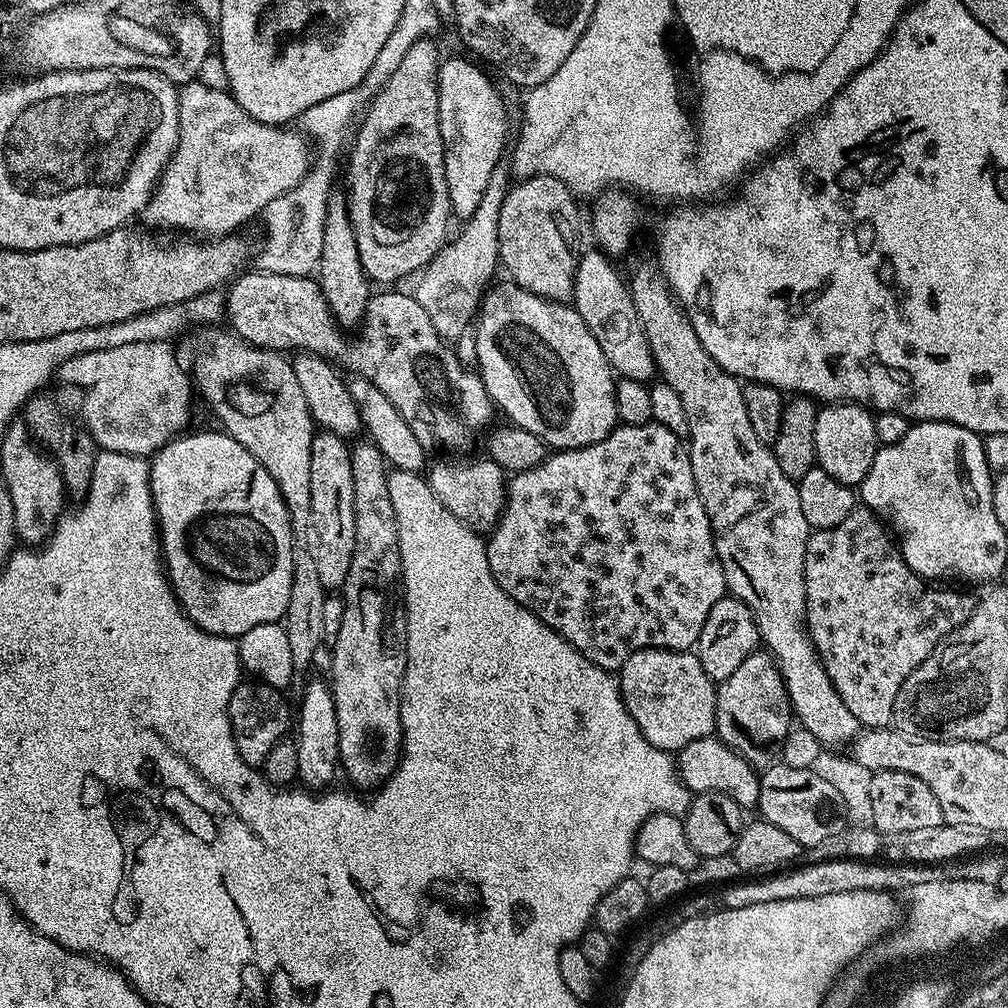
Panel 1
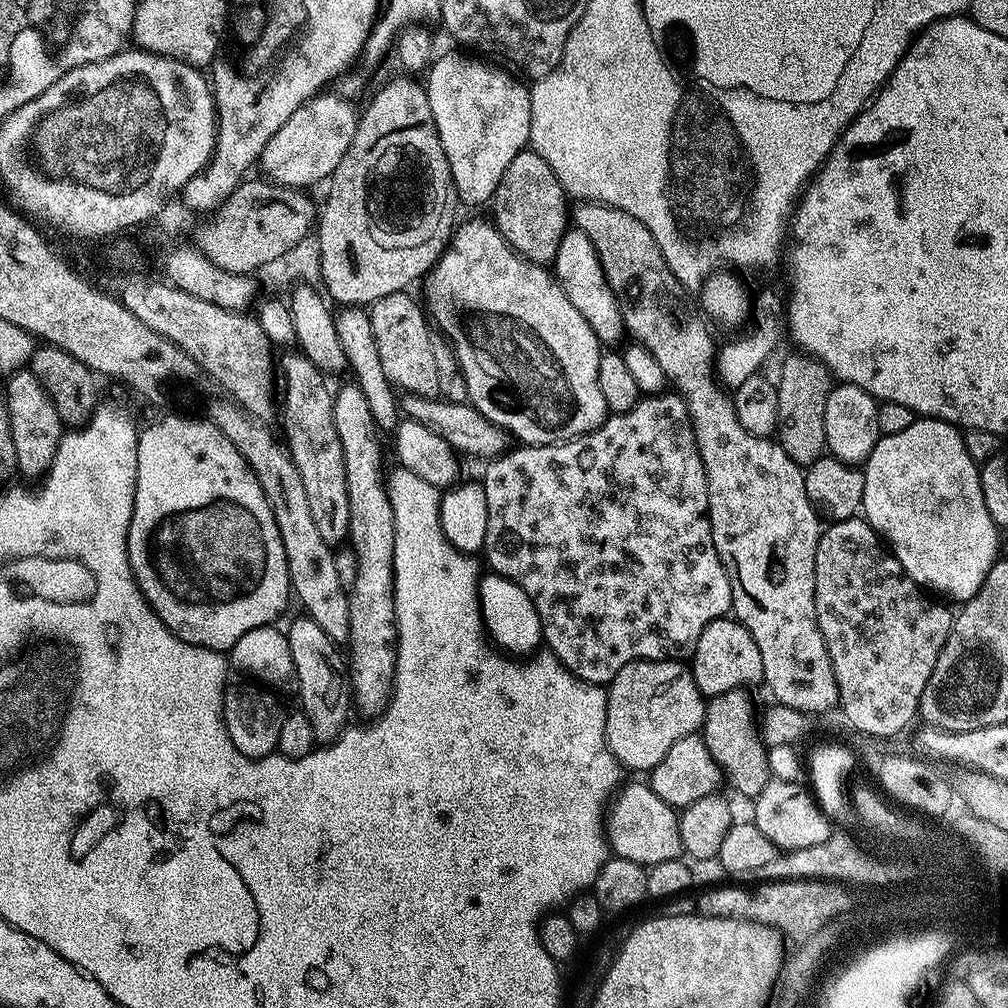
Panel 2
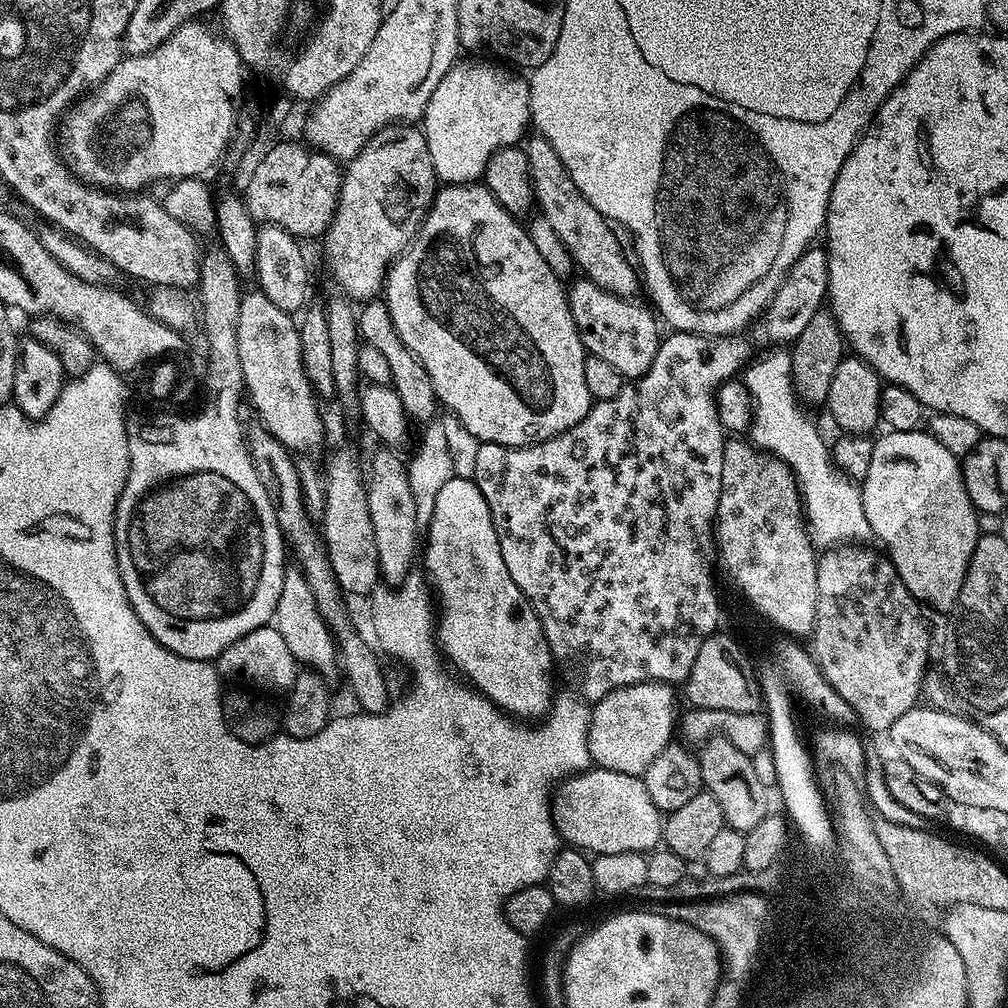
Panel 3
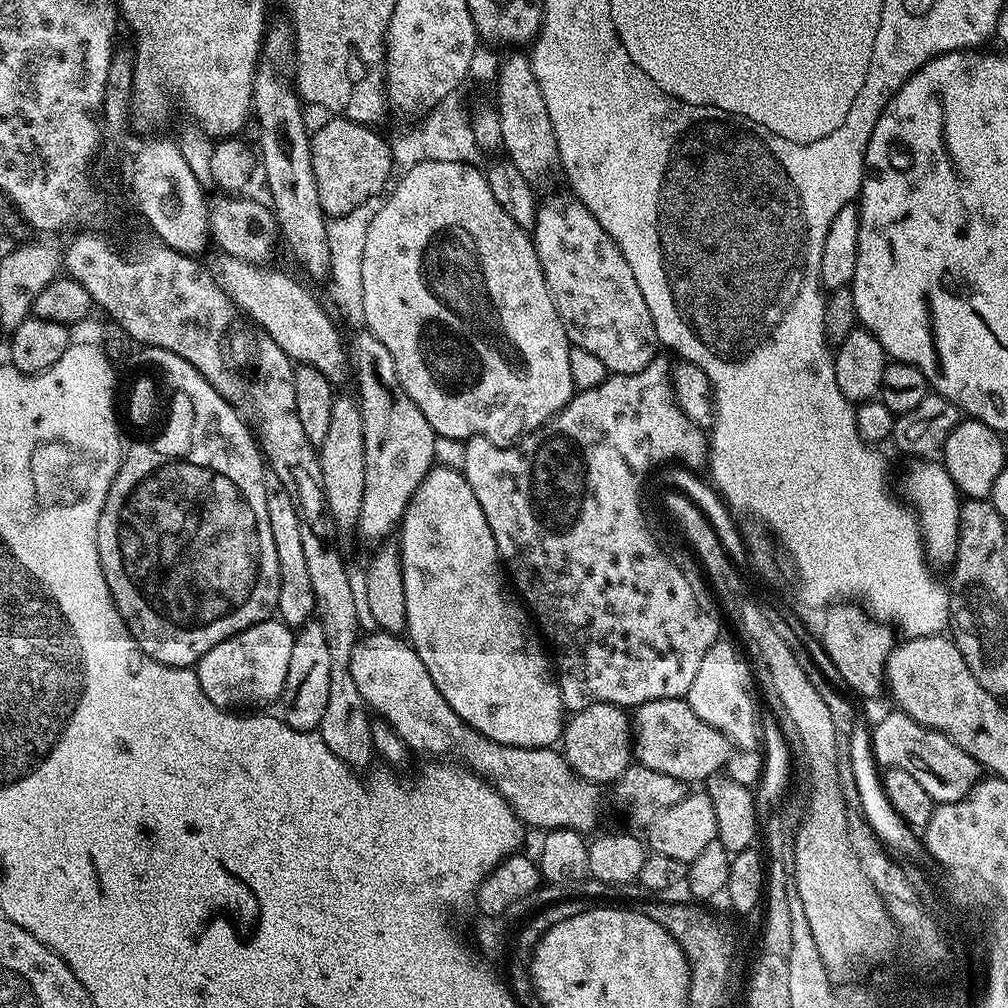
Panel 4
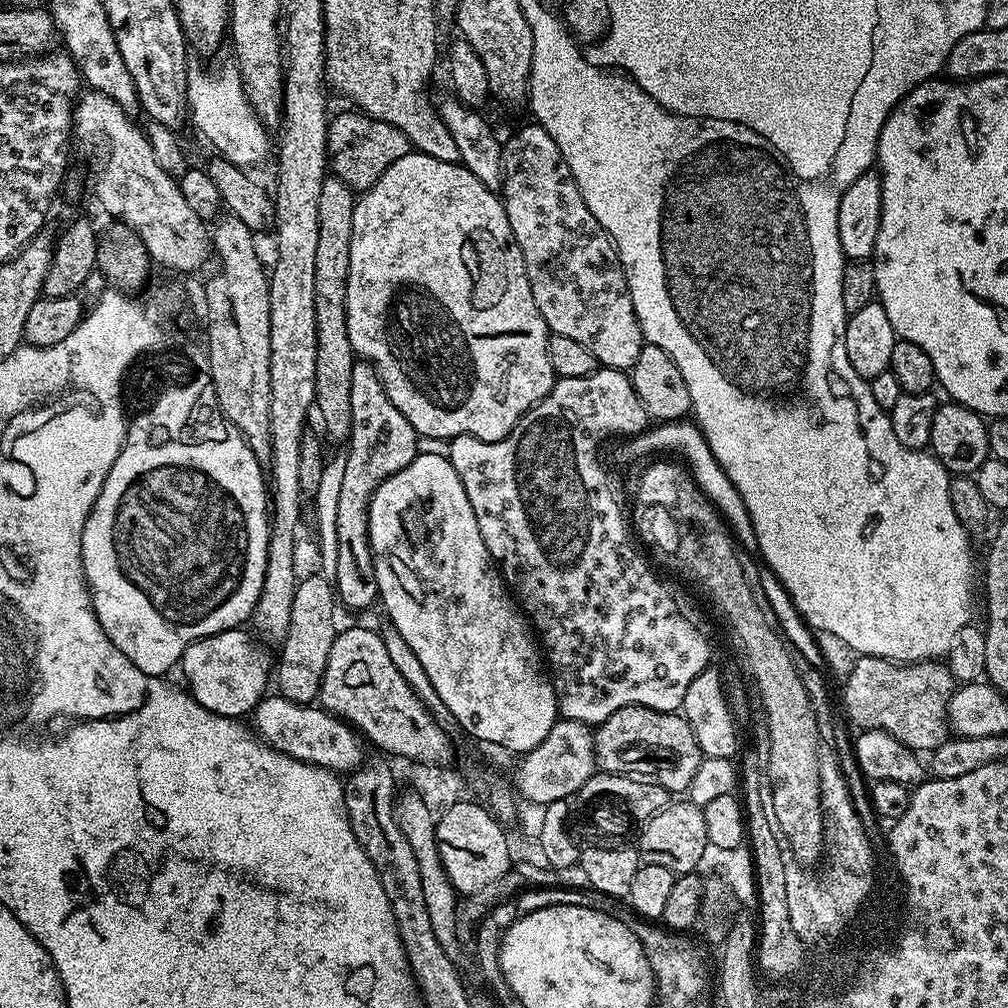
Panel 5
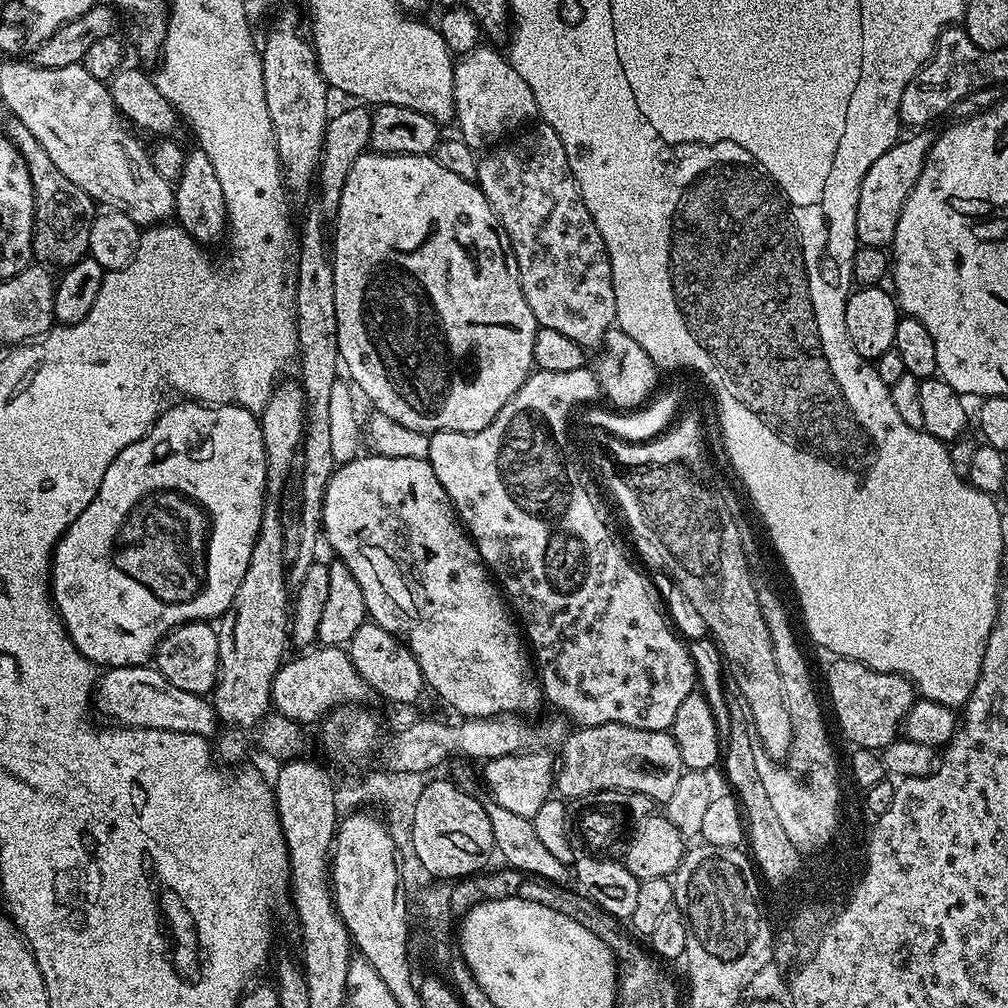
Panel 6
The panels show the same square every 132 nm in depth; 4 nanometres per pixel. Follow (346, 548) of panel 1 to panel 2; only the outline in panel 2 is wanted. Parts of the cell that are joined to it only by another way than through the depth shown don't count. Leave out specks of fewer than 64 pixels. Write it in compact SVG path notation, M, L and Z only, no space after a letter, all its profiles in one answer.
M298 350L286 353L281 360L279 357L278 368L279 371L280 368L284 371L284 432L287 438L285 438L287 451L301 474L310 511L322 538L327 544L343 545L348 540L350 526L349 495L346 493L345 463L342 459L341 443L334 427L333 391L331 387L328 388L325 375Z

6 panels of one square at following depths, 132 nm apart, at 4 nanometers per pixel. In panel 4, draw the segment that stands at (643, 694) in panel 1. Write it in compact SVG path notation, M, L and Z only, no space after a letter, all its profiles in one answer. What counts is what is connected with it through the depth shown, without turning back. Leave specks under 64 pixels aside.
M595 704L594 706L586 706L586 710L581 712L571 713L564 725L563 744L563 758L572 767L579 779L589 780L591 784L601 786L611 785L628 769L628 765L634 760L632 754L632 722L629 713L617 704Z

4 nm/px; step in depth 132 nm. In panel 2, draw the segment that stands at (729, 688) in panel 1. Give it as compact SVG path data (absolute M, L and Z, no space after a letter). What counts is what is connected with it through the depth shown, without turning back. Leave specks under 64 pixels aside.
M735 688L726 694L711 697L704 705L704 727L702 735L706 750L720 769L723 779L740 796L755 798L767 786L768 749L760 740L758 716L752 713L752 700L743 688Z

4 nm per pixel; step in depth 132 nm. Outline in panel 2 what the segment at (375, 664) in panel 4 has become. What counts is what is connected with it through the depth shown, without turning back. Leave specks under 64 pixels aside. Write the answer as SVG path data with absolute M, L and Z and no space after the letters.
M647 783L627 784L615 793L606 812L606 839L611 855L645 866L681 859L685 850L678 834L677 809L662 802Z

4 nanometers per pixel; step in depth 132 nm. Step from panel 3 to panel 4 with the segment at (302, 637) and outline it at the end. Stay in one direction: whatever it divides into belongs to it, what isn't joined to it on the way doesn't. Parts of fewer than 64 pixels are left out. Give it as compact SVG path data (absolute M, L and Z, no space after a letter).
M265 471L266 486L266 518L270 518L270 534L274 537L274 554L278 554L278 602L276 612L289 628L296 630L307 624L316 616L316 599L314 586L310 586L310 573L306 567L306 553L302 550L302 526L298 518L298 510L282 482L278 482L278 474Z

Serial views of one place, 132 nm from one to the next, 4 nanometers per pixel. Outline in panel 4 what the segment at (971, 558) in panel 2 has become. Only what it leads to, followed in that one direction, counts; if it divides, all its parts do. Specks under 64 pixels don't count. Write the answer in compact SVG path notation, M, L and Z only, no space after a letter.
M916 458L904 472L900 484L904 487L903 499L907 501L917 520L920 521L920 537L924 540L924 551L929 561L951 565L956 559L956 543L958 542L958 522L960 521L960 505L962 497L956 491L950 474L943 463L932 458Z

